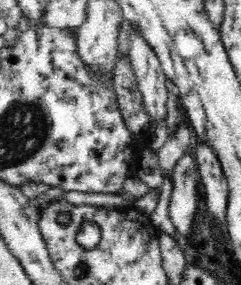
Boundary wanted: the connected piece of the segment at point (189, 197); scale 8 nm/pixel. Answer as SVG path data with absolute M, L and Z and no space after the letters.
M189 151L176 160L170 174L173 190L168 212L176 230L186 238L190 238L196 215L196 167L195 157Z

